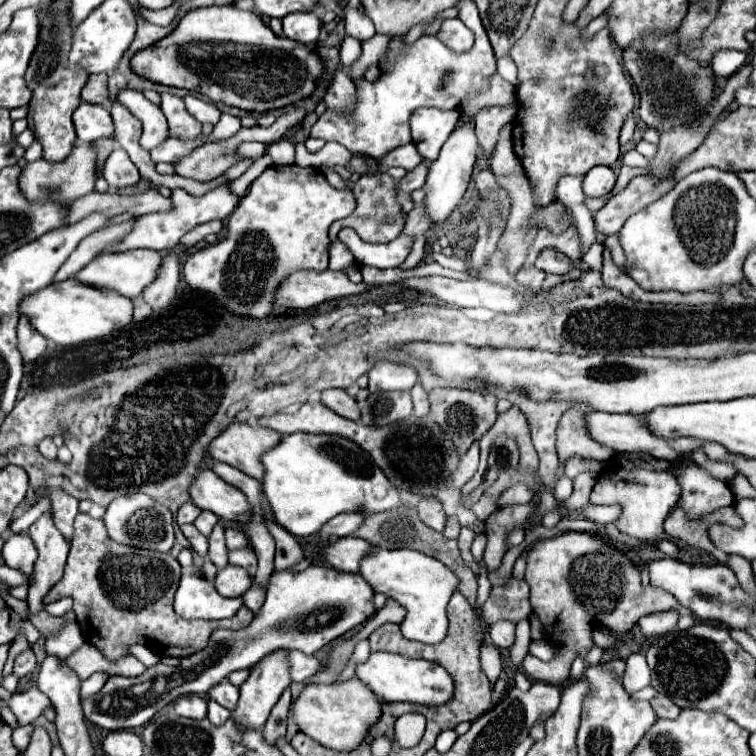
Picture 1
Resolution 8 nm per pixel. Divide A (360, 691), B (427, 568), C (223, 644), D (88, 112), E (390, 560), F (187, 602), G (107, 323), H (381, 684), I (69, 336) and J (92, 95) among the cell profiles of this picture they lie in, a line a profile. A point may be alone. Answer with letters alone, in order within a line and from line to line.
A
B E
C
D
F
G I
H
J

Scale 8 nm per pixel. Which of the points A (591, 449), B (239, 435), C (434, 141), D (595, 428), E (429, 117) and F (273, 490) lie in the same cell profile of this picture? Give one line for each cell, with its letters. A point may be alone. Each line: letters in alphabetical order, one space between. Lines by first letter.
A
B
C E
D
F

